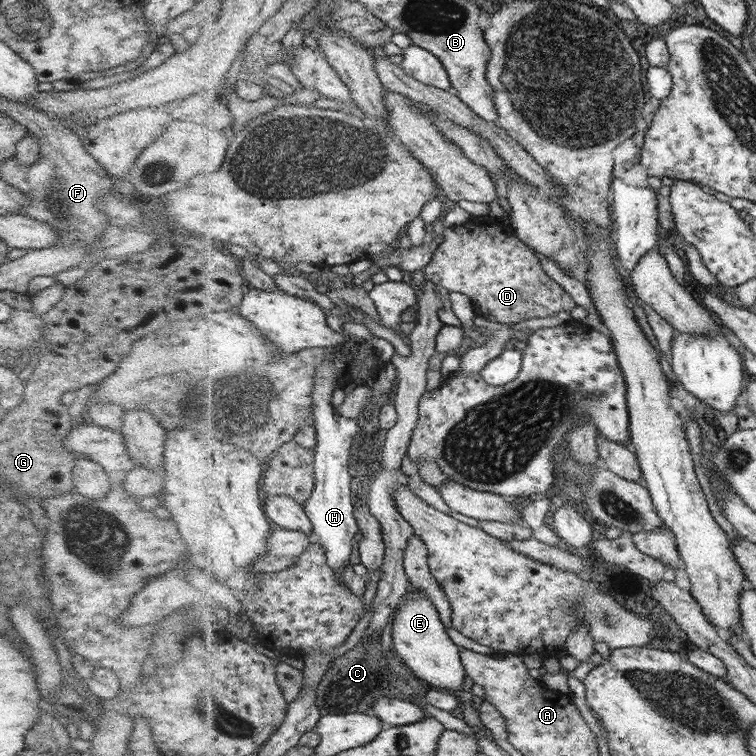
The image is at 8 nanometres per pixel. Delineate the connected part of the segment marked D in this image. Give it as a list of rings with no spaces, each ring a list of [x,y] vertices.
[[[472,218],[466,224],[446,229],[444,233],[447,237],[437,248],[432,263],[425,269],[426,278],[434,280],[450,292],[460,292],[468,296],[477,315],[494,322],[509,324],[554,316],[556,313],[565,313],[569,317],[577,307],[573,298],[560,284],[542,270],[538,257],[534,255],[531,247],[515,234],[511,224],[505,225],[504,218]]]

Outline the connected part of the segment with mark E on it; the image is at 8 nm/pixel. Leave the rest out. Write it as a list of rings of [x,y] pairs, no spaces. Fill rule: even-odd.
[[[412,586],[408,600],[395,614],[392,638],[397,654],[421,679],[440,689],[449,689],[461,698],[462,692],[466,690],[466,668],[463,666],[462,655],[459,646],[450,638],[447,626],[428,592]]]

